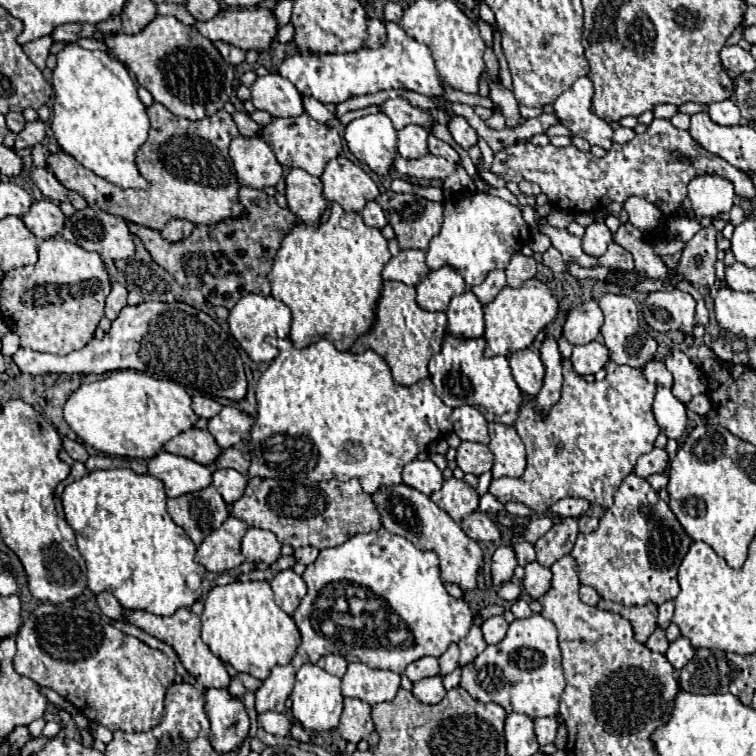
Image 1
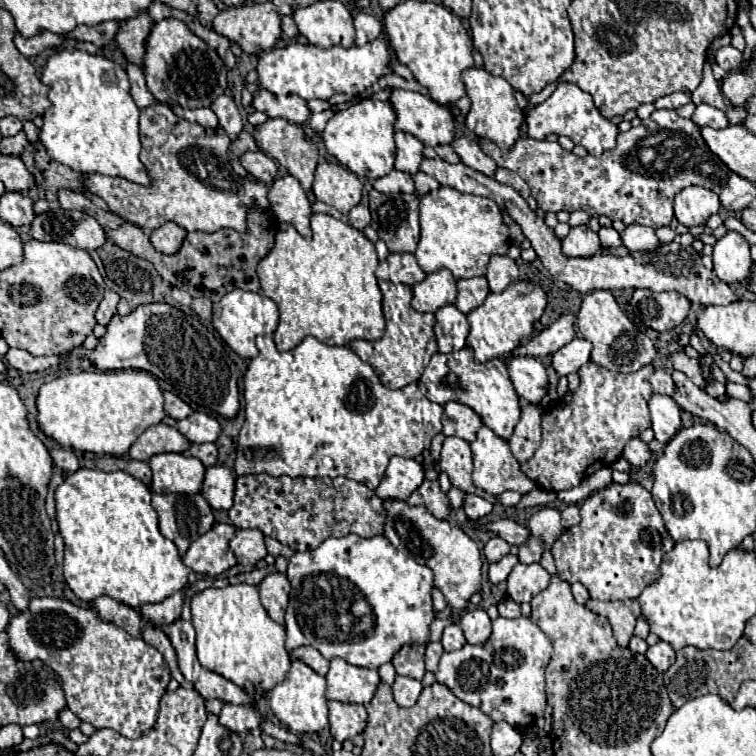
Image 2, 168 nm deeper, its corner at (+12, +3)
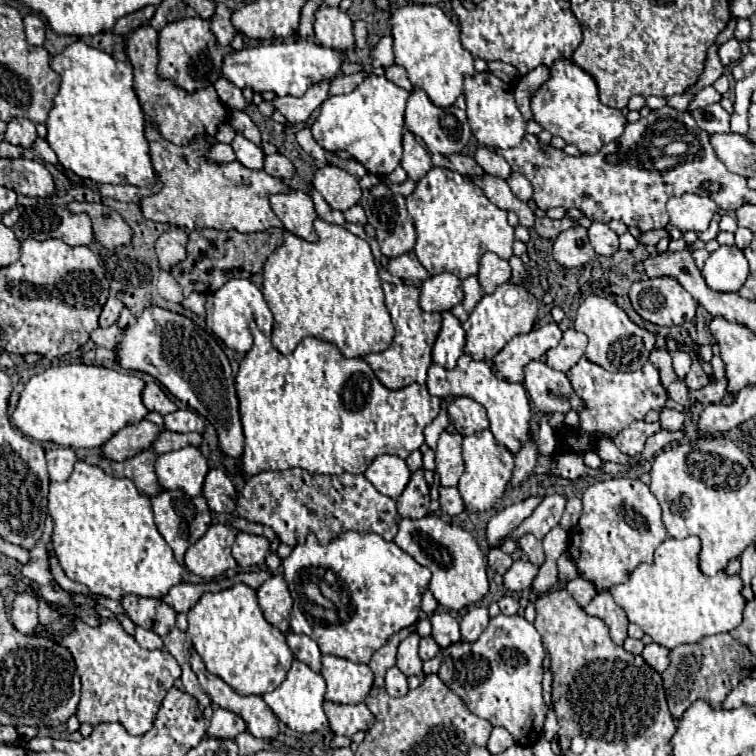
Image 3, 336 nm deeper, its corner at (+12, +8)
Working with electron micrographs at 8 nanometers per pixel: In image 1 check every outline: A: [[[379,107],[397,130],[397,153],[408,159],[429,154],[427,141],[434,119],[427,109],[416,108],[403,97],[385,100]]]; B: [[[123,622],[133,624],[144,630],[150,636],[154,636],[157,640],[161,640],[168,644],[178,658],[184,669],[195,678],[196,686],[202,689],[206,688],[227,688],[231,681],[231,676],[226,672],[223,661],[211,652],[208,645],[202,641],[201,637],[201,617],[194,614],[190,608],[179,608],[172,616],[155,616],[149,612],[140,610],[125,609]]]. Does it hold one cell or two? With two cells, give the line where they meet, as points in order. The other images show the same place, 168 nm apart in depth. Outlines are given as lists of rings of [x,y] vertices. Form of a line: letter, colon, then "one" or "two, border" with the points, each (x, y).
A: two, border (397, 130), (407, 123), (415, 123), (429, 130)
B: one

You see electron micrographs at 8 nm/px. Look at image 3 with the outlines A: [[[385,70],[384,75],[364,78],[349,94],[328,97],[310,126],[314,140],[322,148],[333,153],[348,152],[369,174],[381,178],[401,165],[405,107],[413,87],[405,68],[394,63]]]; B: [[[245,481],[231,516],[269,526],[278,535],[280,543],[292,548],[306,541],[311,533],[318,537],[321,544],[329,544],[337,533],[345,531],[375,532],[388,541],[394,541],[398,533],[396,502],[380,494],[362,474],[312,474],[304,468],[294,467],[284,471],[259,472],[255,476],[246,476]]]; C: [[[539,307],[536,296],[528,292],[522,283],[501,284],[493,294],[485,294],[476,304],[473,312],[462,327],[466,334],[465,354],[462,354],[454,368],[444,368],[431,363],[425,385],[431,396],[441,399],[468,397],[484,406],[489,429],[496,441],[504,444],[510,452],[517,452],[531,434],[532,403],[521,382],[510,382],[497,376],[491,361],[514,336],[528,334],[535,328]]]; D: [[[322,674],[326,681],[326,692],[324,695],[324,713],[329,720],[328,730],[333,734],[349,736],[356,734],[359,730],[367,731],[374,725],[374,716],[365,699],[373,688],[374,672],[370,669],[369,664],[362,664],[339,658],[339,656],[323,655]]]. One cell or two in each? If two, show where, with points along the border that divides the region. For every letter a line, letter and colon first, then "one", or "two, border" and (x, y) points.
A: two, border (382, 75), (395, 83), (408, 91)
B: one
C: two, border (465, 353), (476, 360), (490, 361)
D: two, border (325, 700), (350, 704), (364, 703)

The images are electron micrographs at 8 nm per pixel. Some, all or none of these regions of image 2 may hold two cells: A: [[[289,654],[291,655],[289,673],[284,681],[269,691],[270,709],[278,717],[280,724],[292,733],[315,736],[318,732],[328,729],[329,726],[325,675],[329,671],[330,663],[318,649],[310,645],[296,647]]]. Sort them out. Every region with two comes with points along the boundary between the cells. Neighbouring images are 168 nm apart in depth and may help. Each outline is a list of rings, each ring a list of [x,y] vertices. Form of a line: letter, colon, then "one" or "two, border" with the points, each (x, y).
A: two, border (291, 660), (297, 658), (324, 676)

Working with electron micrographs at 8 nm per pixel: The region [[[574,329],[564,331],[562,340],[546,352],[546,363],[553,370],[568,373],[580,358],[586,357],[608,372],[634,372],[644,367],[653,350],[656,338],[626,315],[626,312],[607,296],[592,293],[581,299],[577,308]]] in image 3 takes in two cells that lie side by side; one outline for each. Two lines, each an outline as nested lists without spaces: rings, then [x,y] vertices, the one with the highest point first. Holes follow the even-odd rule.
[[[592,293],[581,299],[577,308],[574,329],[588,337],[584,357],[598,364],[608,372],[634,372],[644,367],[653,350],[657,348],[656,338],[626,315],[626,312],[607,296]]]
[[[566,330],[560,343],[546,352],[545,364],[553,370],[568,373],[584,357],[587,345],[588,337],[583,332]]]

